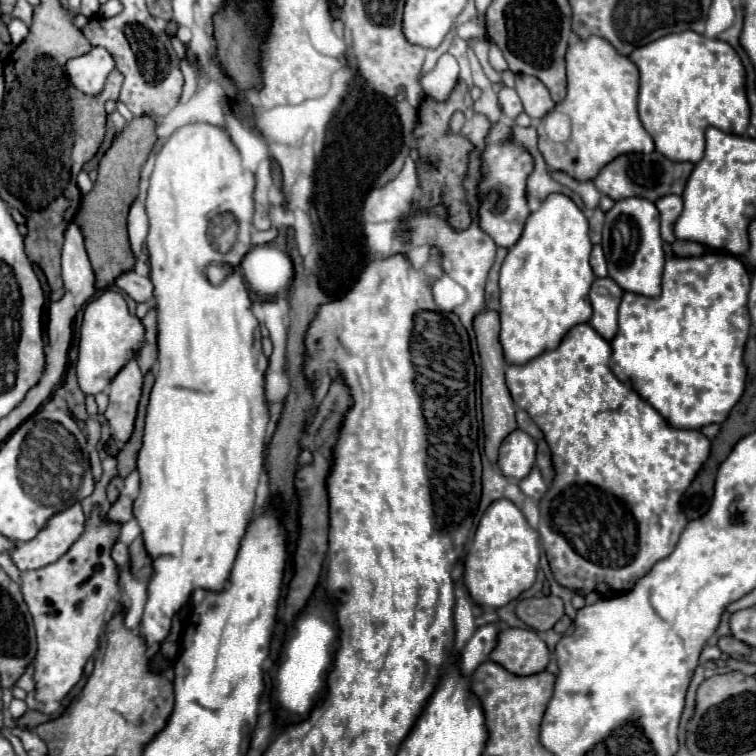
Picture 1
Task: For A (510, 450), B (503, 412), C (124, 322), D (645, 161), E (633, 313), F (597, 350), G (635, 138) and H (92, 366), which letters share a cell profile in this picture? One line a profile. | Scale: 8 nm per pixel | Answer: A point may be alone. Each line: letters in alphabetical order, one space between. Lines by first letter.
A
B
C H
D
E
F
G

